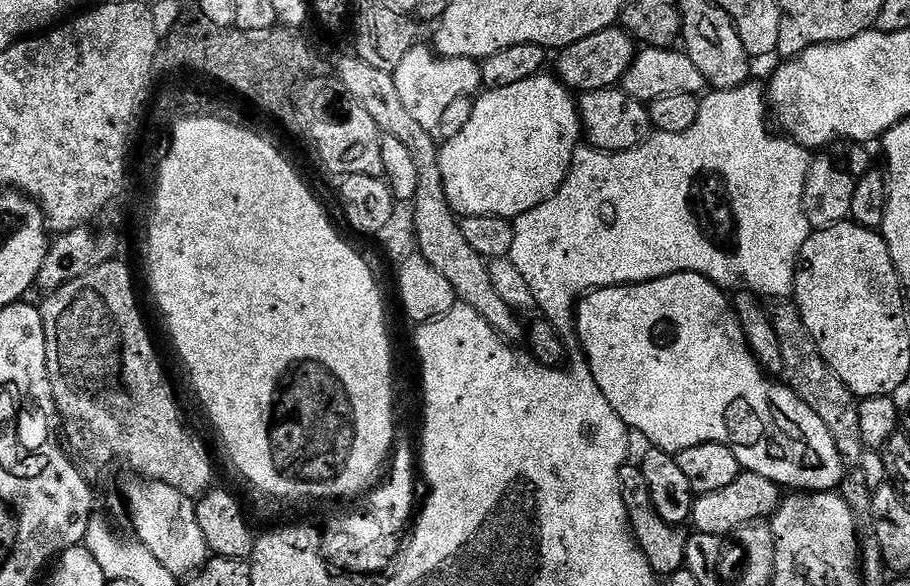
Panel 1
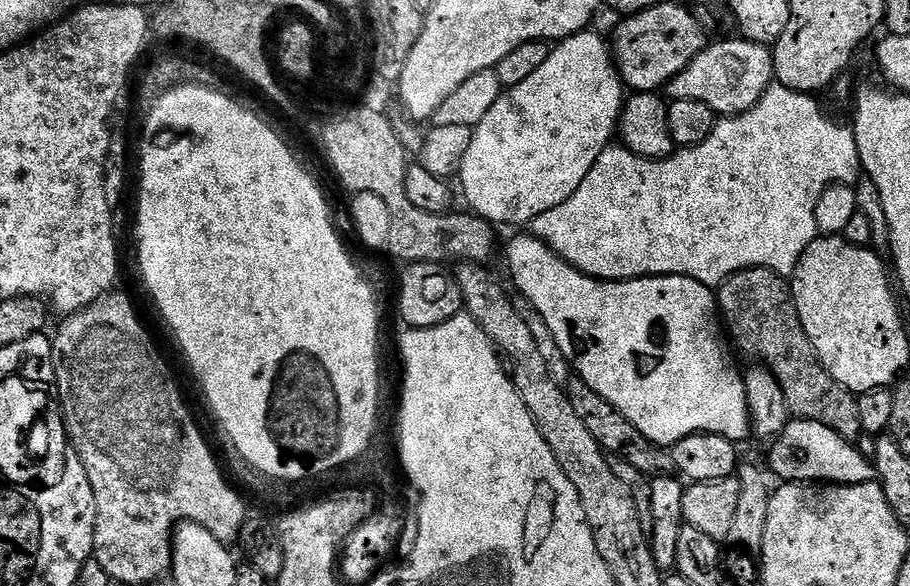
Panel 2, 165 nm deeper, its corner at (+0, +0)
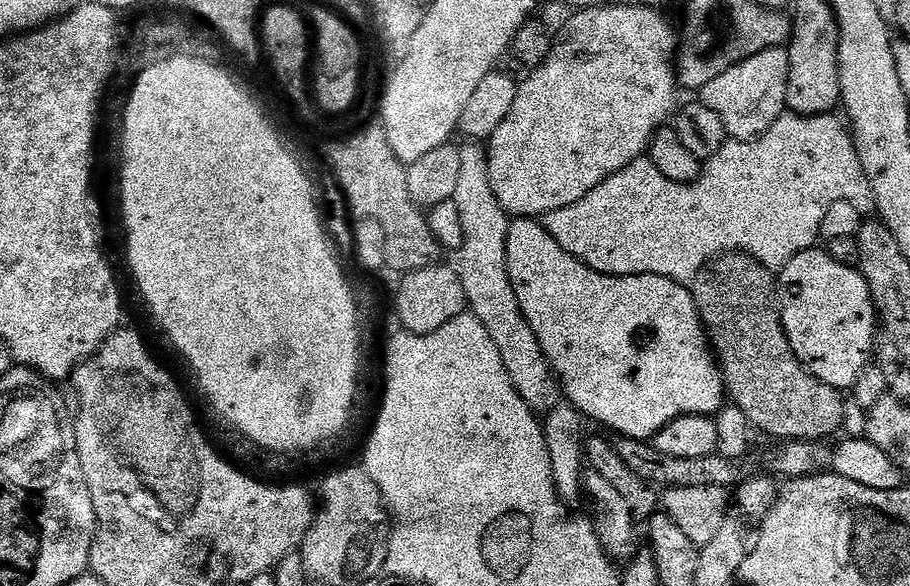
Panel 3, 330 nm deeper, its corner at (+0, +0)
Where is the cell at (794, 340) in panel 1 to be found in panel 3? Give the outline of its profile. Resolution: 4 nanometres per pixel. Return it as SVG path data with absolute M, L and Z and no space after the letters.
M726 252L706 265L691 281L690 291L698 306L700 321L708 333L711 347L724 374L724 386L731 403L746 414L748 423L758 433L777 436L777 441L815 440L827 441L843 429L844 406L846 403L841 389L826 386L804 369L794 354L784 333L778 307L778 284L773 269L767 268L753 256L744 252Z

